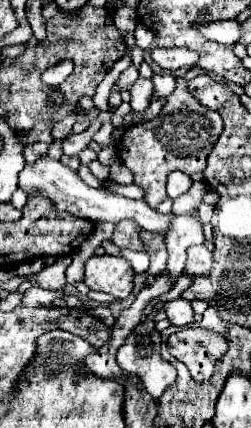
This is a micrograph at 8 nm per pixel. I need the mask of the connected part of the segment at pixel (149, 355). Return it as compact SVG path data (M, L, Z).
M148 321L148 323L140 323L132 335L126 339L126 343L118 349L118 355L116 355L116 361L118 361L118 367L122 371L126 371L128 375L134 375L142 381L142 387L144 391L152 397L152 399L160 399L162 393L176 381L176 369L162 359L160 355L160 333L156 333L154 329L154 323Z

